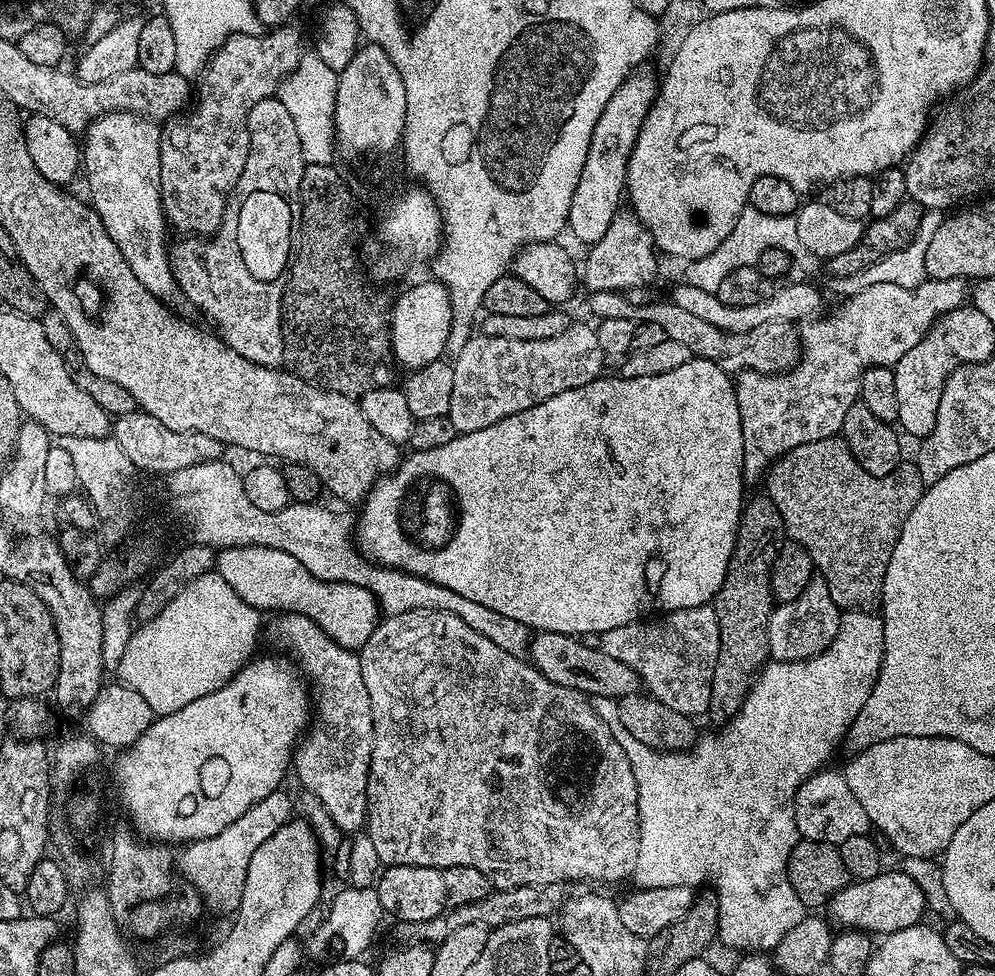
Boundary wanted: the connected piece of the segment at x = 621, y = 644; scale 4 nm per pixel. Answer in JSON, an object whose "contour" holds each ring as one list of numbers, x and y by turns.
{"contour":[[712,604,690,606,682,610,665,612,655,618,641,618,626,626,614,626,614,630,600,633,600,649,610,658,618,658,625,666,630,666,639,678,643,691,658,702,670,706,670,710,678,710,678,714,686,714,693,718,702,717,710,706,710,682,714,678,714,662,718,662,718,618]]}

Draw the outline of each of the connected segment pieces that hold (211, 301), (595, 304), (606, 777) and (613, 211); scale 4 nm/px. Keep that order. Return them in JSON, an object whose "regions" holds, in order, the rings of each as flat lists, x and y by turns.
{"regions":[[[180,238,176,245,171,245,170,259,172,273,180,287,181,297,196,307,201,308,216,323,215,331,224,345,230,350,238,350,242,358,250,358,258,366,278,368,284,364,284,339,278,326,282,323,276,316,260,318,258,314,244,314,244,304,240,304,238,290,232,280,238,280,240,258,236,248,230,244,220,244,211,238]],[[588,292,588,308,596,315,597,321,606,318,634,318,634,322,654,322,662,326,665,337,674,342,682,342,693,357,709,360,718,365,724,372,766,372,775,374,786,372,794,367,796,356,796,338,789,325,765,324,745,337,737,337,733,332,724,332,720,328,710,326,710,322,702,322,694,314,682,310,682,306,671,302,665,304,635,304,623,292]],[[410,610,406,614,384,616,363,648,359,649,358,655,374,718,366,833,378,850,381,865,470,866,478,870,478,874,486,874,493,889,538,886,546,882,564,884,568,880,627,881,631,877,634,862,638,862,640,815,630,758,626,758,626,750,614,742,614,734,610,734,606,722,594,714,591,699,583,692,550,682,550,678,532,667,527,659,506,654,506,650,494,646,490,638,478,634,478,630,470,630,462,618,454,618,454,614,446,614,442,610]],[[645,70,633,71,626,77,622,86,614,90,610,102,598,118,594,132,590,134,590,150,586,154,586,166,582,170,582,178,574,190,574,198,570,202,570,214,567,227,584,243,591,246,606,234,610,222,614,222,617,212,622,208,622,197,626,192,628,159,634,150,634,142,642,130,642,122,656,101,658,87,657,77,652,77]]]}

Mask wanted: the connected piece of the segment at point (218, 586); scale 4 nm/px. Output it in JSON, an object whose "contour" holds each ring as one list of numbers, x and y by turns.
{"contour":[[215,570,202,574,186,585,153,620,143,621,133,631,130,642,126,646,126,654,122,654,122,662,118,669,119,679,123,683,129,684,134,690,138,690,138,694,142,694,142,698,146,698,146,702,150,702,150,710,156,716,174,714,174,710,182,710,182,706,190,706,190,702,195,702,198,698,206,698,206,694,210,694,214,690,221,688,223,684,228,683,232,679,232,675,239,668,244,667,248,660,253,657,253,654,257,651,257,649,255,650,256,639,262,636,262,620,260,624,260,618,262,618,262,612,254,606,247,605]]}

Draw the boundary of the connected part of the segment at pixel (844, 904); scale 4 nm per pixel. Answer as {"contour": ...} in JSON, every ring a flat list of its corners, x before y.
{"contour":[[881,870,874,878,849,882,842,890,835,892,826,905,826,916,833,925,839,926,841,929,857,928,859,932,869,934,880,932,879,935,885,937,892,932,906,930,906,926,921,923,926,916,926,905,922,890,918,888,910,875,901,870,895,870,895,872]]}

